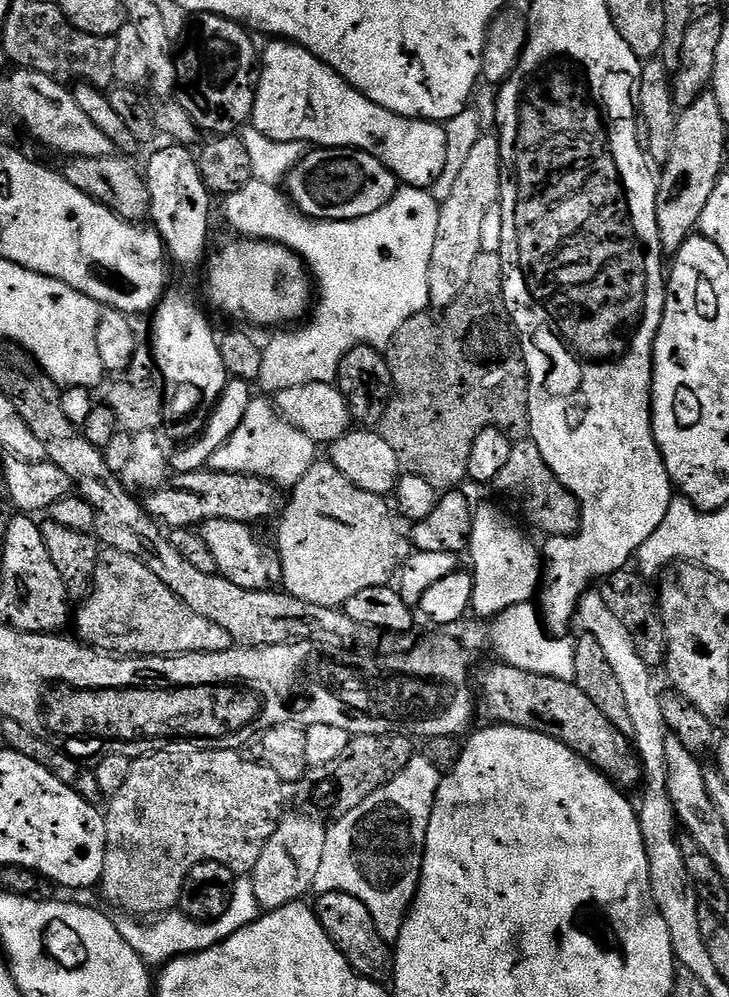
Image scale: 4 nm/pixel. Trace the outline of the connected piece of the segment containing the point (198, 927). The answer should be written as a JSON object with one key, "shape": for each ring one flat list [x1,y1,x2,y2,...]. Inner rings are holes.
{"shape":[[237,879,234,886,234,894,230,898,230,906,216,920,195,920,184,912,173,910,171,912,161,912,155,918,140,919,131,914,120,914,115,917,116,929,122,938,126,938,126,943,134,954,138,954,149,966,163,966,172,959,173,956,198,952,202,948,209,948,250,926,262,915,261,897,256,896,251,879]]}

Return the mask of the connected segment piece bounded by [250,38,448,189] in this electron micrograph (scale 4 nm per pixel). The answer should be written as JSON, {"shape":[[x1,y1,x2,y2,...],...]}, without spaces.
{"shape":[[272,38,267,43,265,48,263,45,262,55,258,60,251,127,266,134,266,138,274,138,274,142,303,140,305,144,318,148,357,148,360,152,378,158,378,162,385,164,401,185,409,188,427,189,436,183,442,174,442,166,446,166,448,133,443,123,399,116,378,106,378,102,370,102,370,98,366,98,357,88,347,84,329,64,310,54,310,50,300,44,293,44,283,38]]}

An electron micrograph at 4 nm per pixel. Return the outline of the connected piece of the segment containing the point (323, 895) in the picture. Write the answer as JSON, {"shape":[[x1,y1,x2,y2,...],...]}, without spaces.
{"shape":[[321,892,315,898,314,911,318,922,322,922,322,930,326,930,326,934,350,962,352,969,367,980,391,981,394,948,389,941,382,938,382,934,378,934,378,926,374,926,370,910,366,910,366,906,358,902,354,894,345,892]]}

